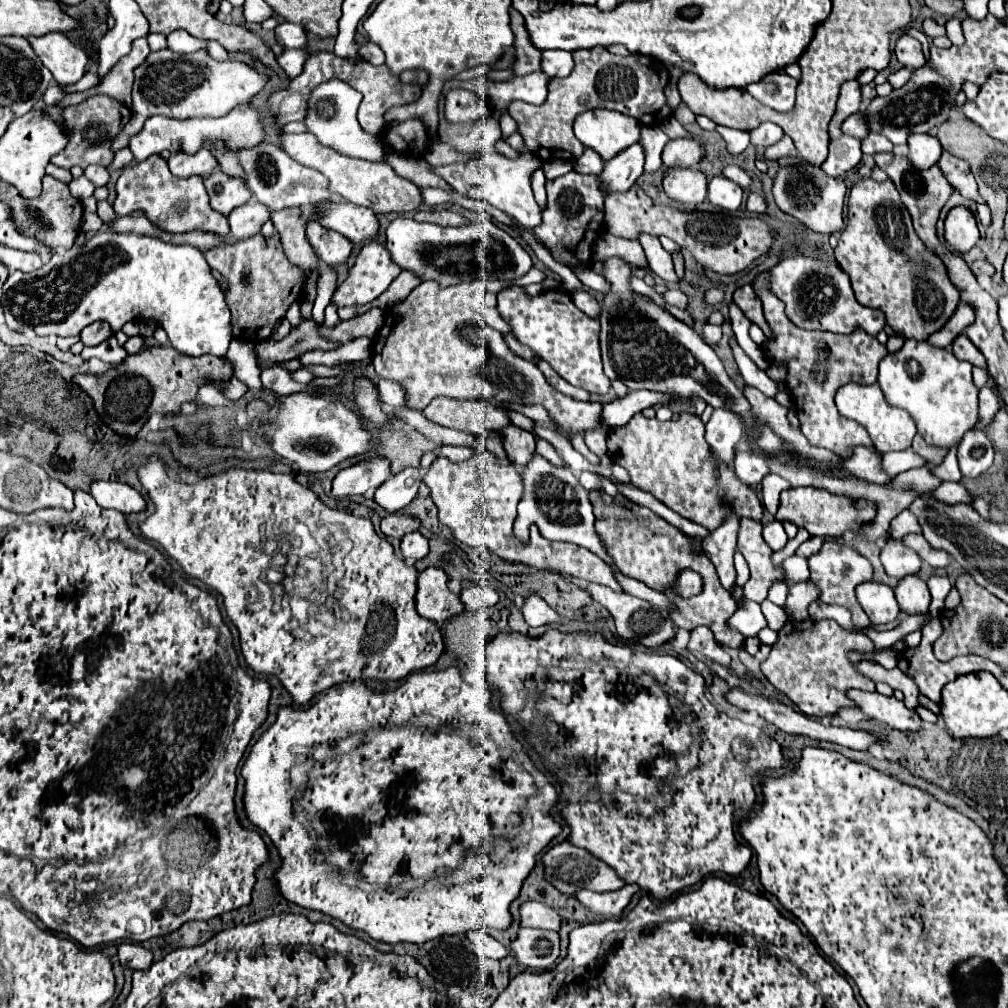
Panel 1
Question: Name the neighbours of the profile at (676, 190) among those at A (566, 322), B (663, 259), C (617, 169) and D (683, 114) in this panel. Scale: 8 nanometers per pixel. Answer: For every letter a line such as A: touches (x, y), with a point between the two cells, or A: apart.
A: apart
B: apart
C: apart
D: apart

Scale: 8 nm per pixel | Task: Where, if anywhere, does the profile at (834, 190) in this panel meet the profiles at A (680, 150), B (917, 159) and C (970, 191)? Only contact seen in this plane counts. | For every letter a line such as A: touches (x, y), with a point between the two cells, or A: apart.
A: apart
B: apart
C: apart

